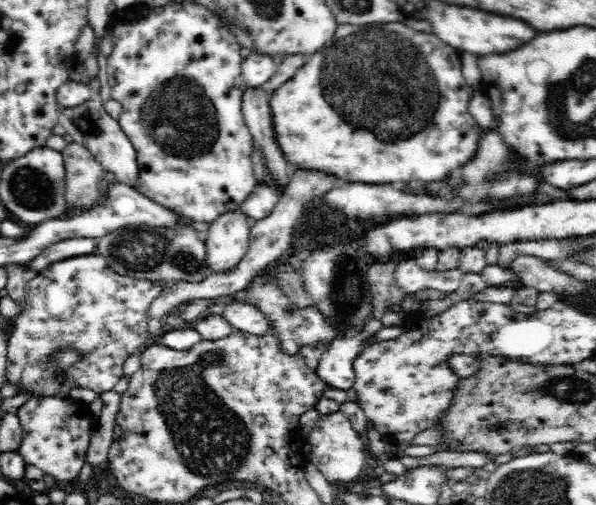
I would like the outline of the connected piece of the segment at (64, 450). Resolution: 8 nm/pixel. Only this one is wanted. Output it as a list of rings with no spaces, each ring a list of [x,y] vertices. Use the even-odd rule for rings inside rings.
[[[32,397],[16,413],[20,427],[24,429],[24,439],[20,447],[20,457],[26,465],[34,465],[44,473],[52,475],[56,481],[78,479],[80,469],[86,463],[86,451],[90,445],[90,435],[96,421],[90,419],[86,405],[72,399],[58,397]]]

